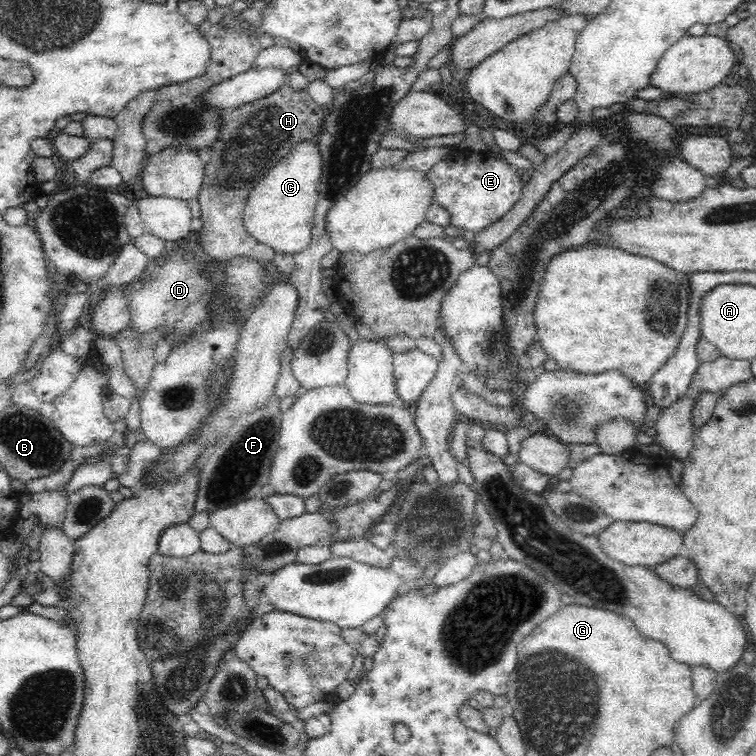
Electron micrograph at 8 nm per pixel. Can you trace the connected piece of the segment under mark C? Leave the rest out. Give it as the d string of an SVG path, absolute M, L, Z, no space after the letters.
M316 141L296 143L250 191L243 214L247 231L274 253L294 256L308 248L322 175L323 160Z

